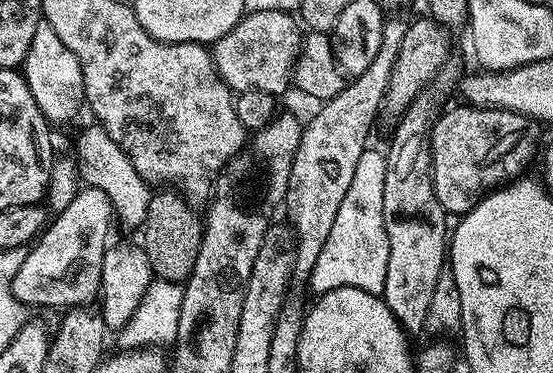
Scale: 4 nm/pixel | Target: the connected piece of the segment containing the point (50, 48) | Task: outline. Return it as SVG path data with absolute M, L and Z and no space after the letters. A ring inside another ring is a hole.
M42 22L35 26L35 34L31 37L31 46L25 55L23 75L31 90L31 98L35 98L35 106L44 114L50 125L65 124L77 116L77 111L85 104L83 90L83 70L79 70L79 58L63 46L59 34L51 30L51 26Z

